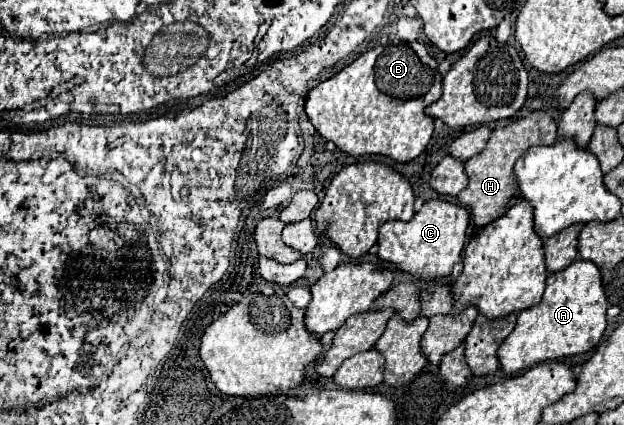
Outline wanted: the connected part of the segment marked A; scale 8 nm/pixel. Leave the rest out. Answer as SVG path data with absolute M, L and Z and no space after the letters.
M578 257L572 265L548 277L540 303L532 305L532 309L524 309L524 313L518 313L514 331L498 349L498 359L504 373L514 375L534 367L536 363L562 359L592 349L606 329L606 309L608 299L602 289L600 271L590 261Z

